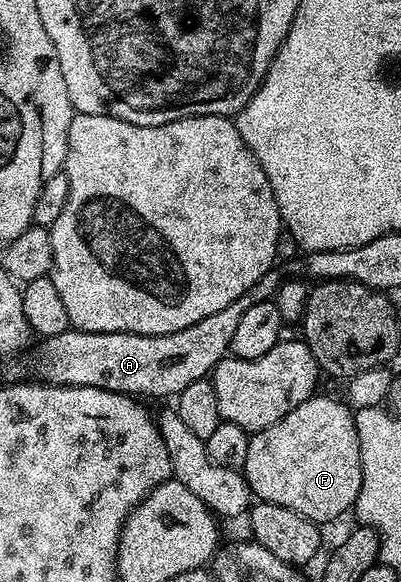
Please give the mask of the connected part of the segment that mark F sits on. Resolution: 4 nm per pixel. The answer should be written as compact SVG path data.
M315 393L313 398L304 400L304 404L296 404L296 408L276 420L276 424L253 431L244 467L246 482L255 499L280 504L280 508L292 508L292 512L319 524L330 522L341 514L349 515L360 496L362 483L360 436L354 423L355 411L341 397L329 398L322 393Z

